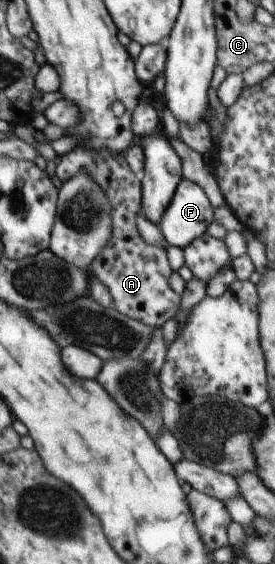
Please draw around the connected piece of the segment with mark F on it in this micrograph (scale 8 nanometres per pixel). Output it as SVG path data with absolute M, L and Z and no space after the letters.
M182 178L158 228L169 245L184 248L206 234L214 221L214 208L205 190Z

